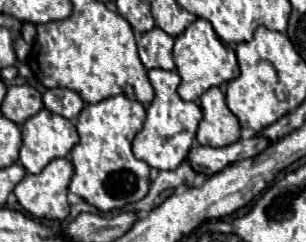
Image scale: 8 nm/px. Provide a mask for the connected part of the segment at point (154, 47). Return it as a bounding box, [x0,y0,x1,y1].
[138,27,176,71]

